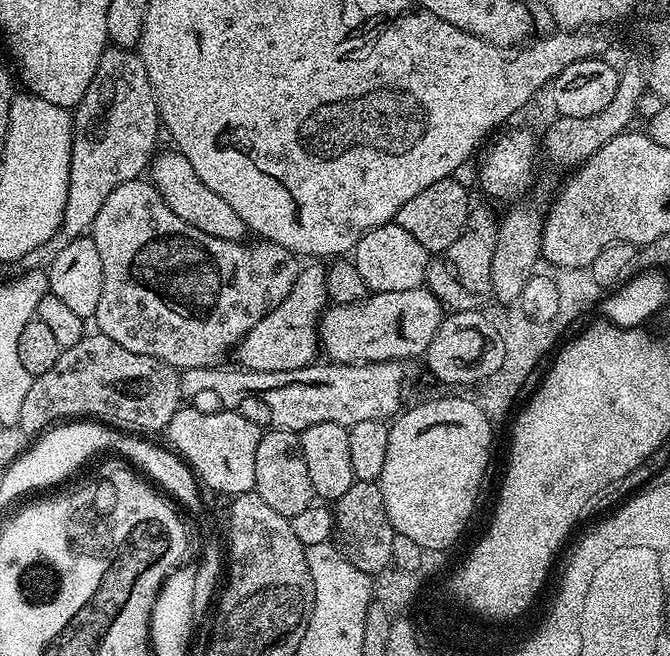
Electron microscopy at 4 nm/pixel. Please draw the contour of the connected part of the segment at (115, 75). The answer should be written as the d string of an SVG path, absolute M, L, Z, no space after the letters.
M109 46L104 49L98 62L98 70L94 70L94 78L74 109L72 121L72 161L70 162L70 182L68 183L68 205L64 211L64 223L60 231L48 243L30 250L22 261L28 270L44 270L58 258L59 252L74 238L85 235L91 229L94 218L98 218L98 210L102 210L102 202L122 186L122 182L141 179L157 151L156 139L162 136L160 111L154 98L154 90L150 86L150 78L146 74L146 66L142 62L139 51Z

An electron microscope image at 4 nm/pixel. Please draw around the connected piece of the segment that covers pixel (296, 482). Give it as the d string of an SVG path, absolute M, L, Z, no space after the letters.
M273 427L272 432L265 431L258 442L258 451L254 453L254 490L266 506L270 506L277 514L292 517L302 514L302 510L313 507L314 493L310 474L306 471L306 458L302 458L302 446L297 433L289 432L286 428Z

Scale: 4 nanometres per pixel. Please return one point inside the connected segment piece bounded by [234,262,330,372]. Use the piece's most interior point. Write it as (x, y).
(286, 338)

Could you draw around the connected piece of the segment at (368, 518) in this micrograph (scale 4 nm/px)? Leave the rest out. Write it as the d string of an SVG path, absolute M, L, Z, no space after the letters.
M356 480L334 504L334 536L344 557L358 570L380 574L392 564L392 523L388 521L379 483Z

